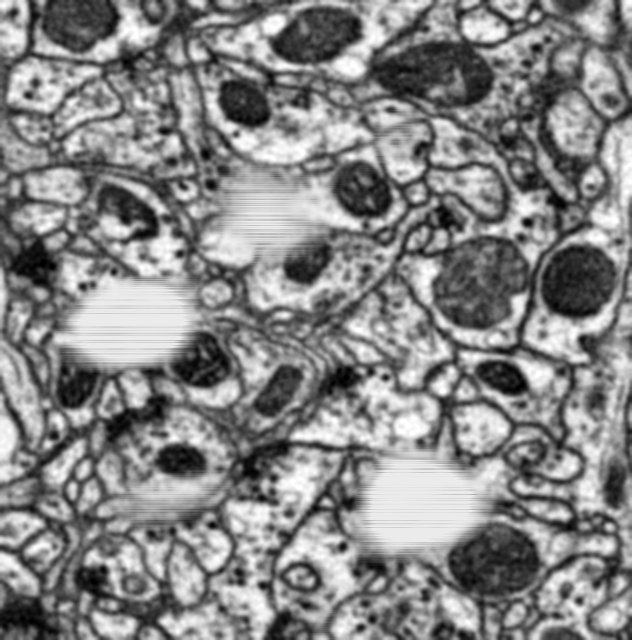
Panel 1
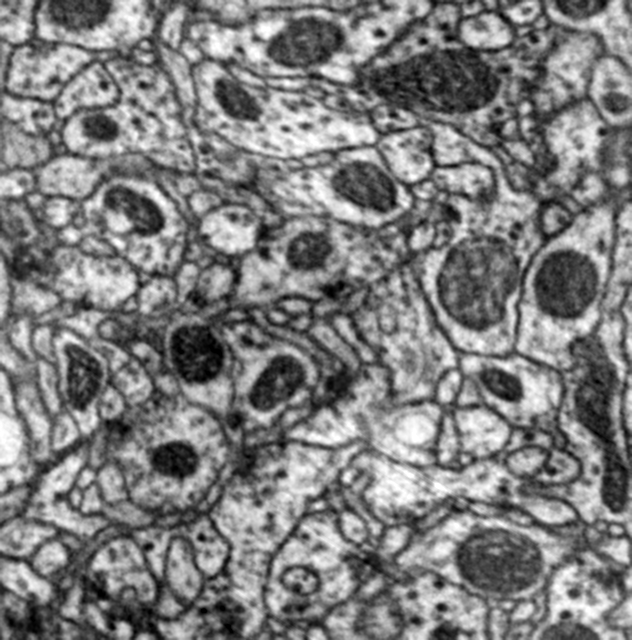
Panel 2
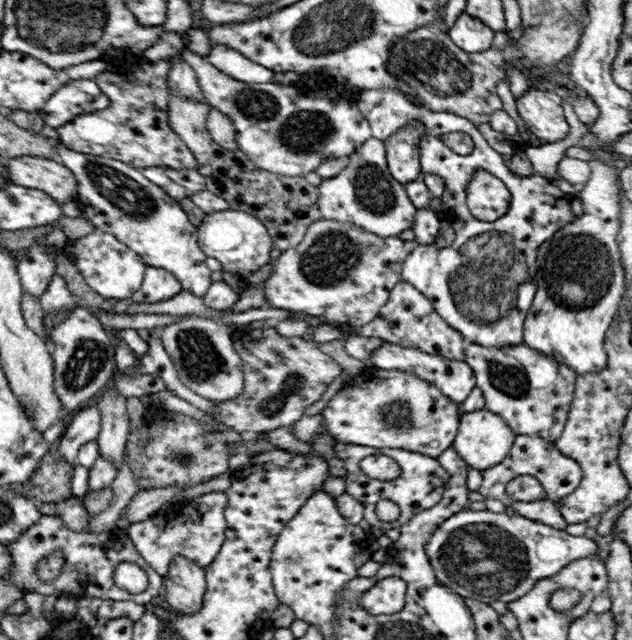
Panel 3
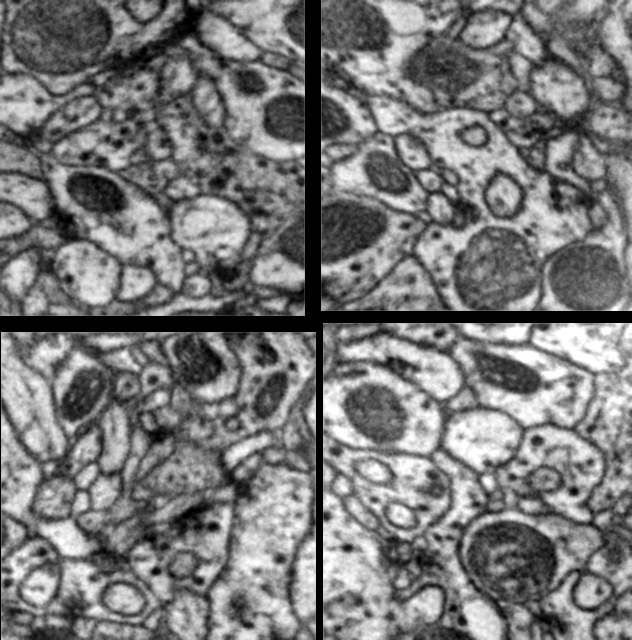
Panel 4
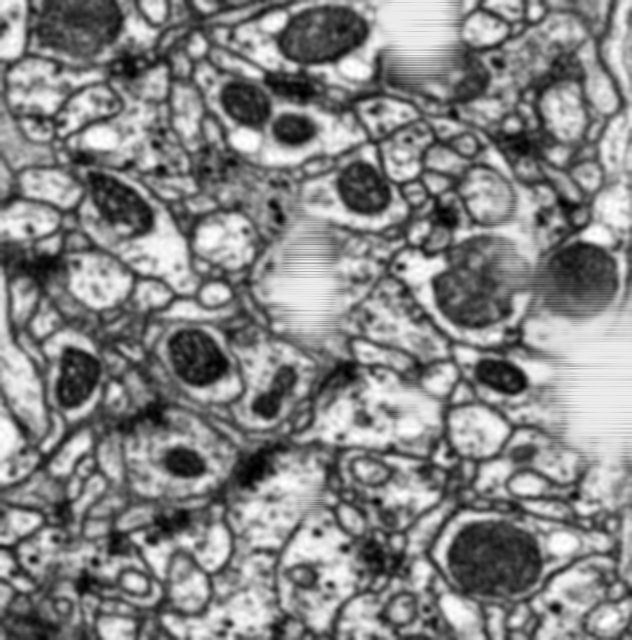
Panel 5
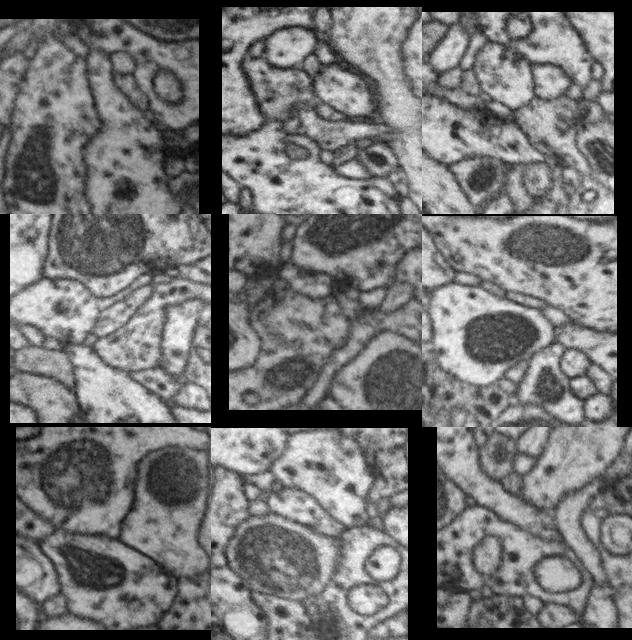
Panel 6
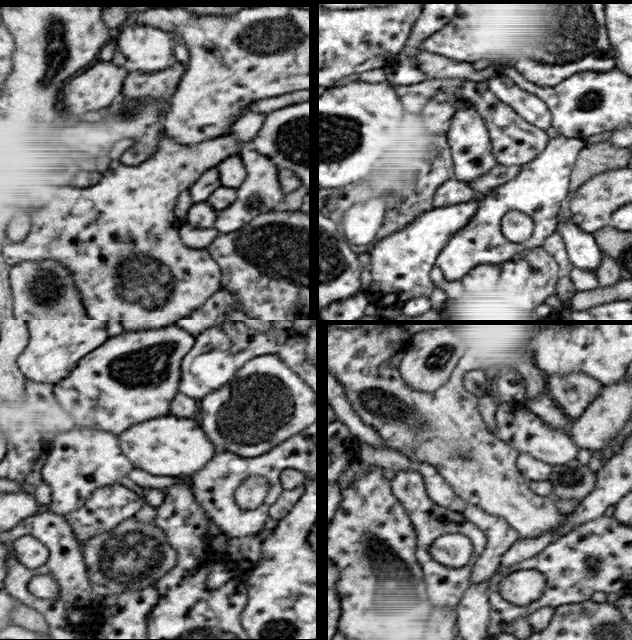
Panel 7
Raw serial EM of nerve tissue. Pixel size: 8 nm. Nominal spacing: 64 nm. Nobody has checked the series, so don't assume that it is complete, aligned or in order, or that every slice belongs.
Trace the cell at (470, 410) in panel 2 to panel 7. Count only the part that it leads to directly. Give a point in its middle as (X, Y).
(173, 446)

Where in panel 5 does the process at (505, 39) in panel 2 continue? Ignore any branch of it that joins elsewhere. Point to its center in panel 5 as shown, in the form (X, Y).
(481, 30)

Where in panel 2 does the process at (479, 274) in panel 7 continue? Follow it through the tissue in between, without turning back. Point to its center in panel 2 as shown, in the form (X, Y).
(157, 296)

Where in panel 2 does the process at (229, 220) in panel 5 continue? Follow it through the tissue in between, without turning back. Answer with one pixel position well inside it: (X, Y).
(233, 230)

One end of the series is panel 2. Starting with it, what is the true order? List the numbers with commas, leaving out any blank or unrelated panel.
2, 1, 5, 3, 4, 6, 7

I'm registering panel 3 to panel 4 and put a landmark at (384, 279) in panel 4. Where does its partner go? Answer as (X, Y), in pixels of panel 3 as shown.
(385, 306)

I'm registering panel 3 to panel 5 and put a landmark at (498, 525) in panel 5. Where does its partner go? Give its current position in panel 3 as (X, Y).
(490, 526)

